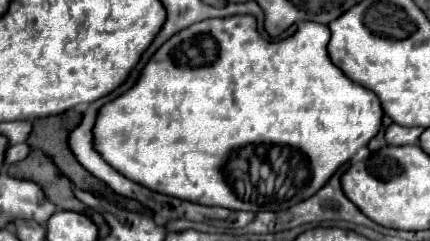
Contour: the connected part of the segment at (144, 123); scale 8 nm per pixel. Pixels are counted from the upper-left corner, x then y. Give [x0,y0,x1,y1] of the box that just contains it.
[92,16,382,212]

